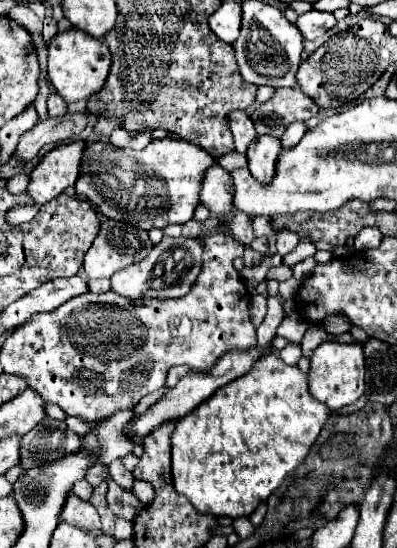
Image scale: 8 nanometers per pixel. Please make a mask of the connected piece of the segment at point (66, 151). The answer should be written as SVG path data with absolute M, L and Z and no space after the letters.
M74 141L60 145L46 153L42 161L32 171L28 193L38 205L44 205L72 187L80 173L80 157L84 153L86 141Z

